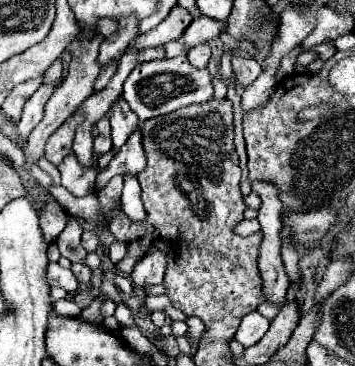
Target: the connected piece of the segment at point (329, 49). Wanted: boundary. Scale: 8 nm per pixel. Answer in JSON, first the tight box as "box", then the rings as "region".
{"box":[311,41,337,61],"region":[[[325,41],[325,43],[321,43],[321,45],[315,45],[315,47],[311,47],[311,51],[315,51],[317,53],[317,59],[321,59],[321,61],[327,61],[337,49],[333,47],[333,43],[331,41]]]}

